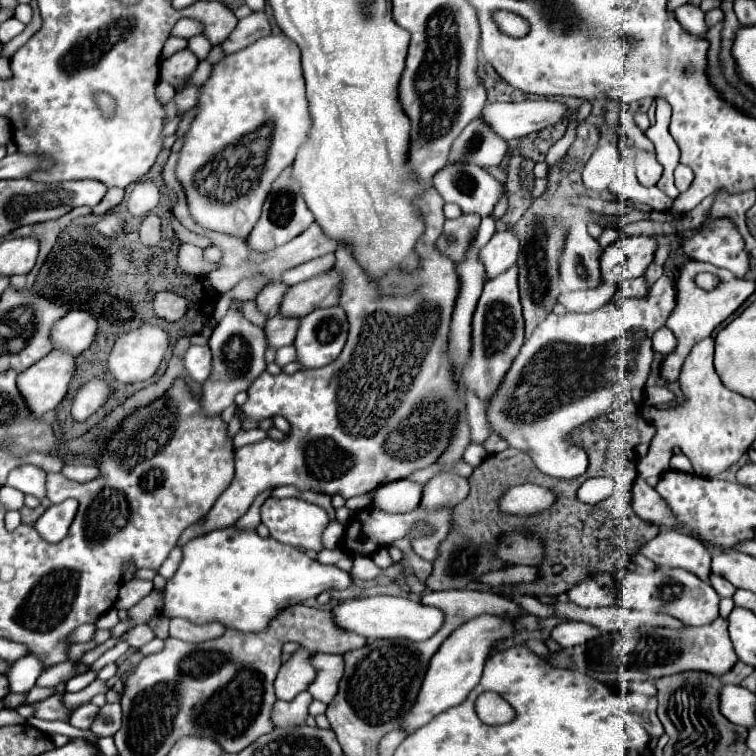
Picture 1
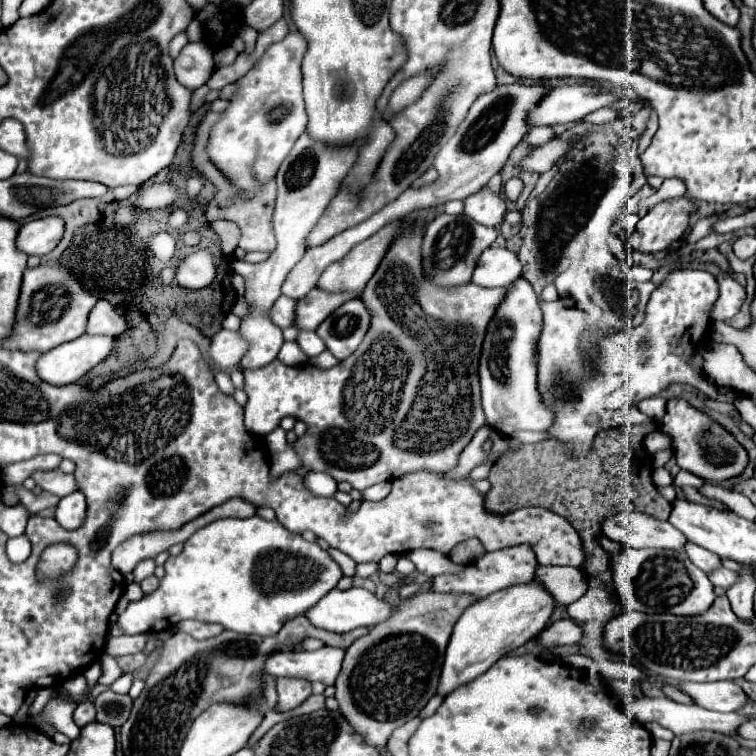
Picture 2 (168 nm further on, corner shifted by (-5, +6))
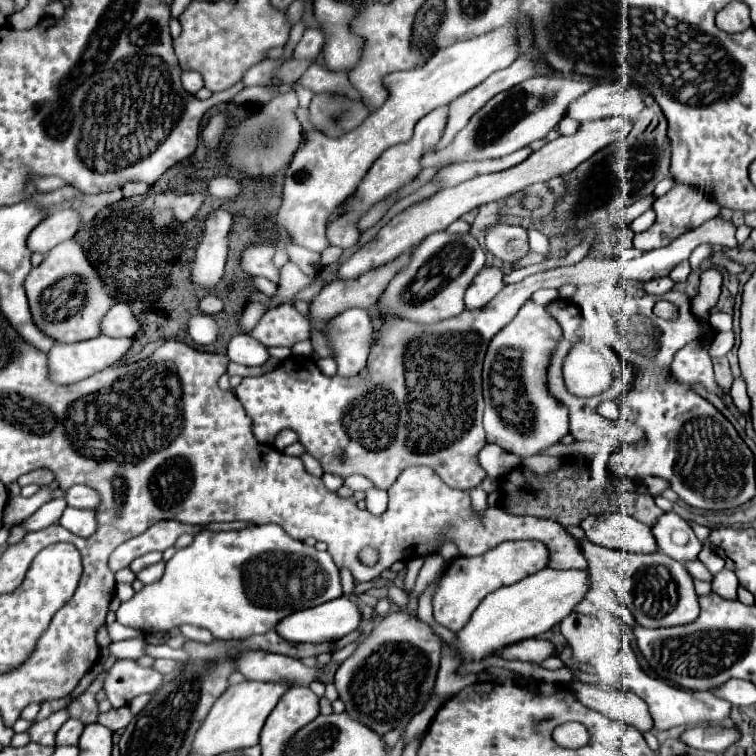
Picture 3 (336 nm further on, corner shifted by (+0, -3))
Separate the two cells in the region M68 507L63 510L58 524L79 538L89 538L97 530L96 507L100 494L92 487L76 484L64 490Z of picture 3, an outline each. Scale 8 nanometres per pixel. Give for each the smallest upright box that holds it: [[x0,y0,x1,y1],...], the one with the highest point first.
[[64,485,100,510],[58,506,97,538]]

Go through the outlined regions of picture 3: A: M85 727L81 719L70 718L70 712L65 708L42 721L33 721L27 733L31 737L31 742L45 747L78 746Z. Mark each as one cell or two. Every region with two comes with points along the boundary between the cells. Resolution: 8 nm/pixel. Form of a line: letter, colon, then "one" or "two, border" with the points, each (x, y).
A: two, border (70, 718), (56, 732), (56, 745)

